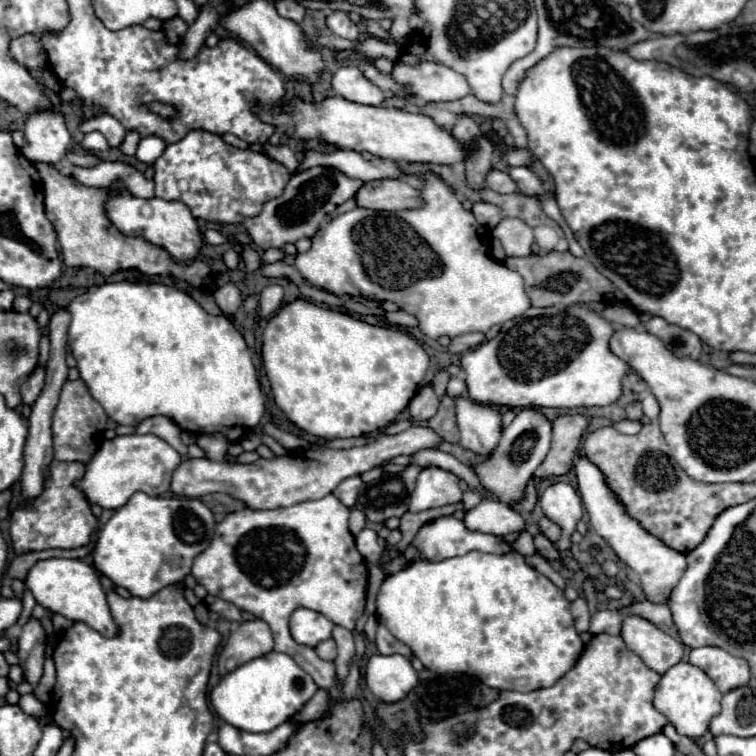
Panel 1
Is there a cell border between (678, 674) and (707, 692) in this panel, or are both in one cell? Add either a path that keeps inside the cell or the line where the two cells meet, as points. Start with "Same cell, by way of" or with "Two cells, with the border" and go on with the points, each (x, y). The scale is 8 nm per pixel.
Same cell, by way of (687, 687)

